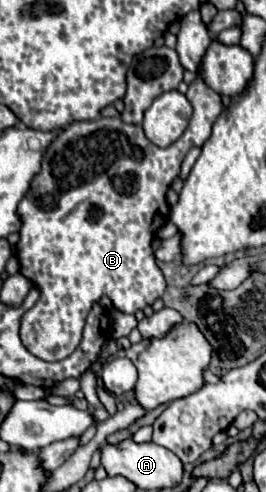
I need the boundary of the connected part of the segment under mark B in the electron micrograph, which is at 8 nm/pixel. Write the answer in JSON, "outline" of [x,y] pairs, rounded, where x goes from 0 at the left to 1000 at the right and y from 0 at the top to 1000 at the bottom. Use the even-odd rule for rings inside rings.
{"outline":[[[748,150],[741,163],[711,171],[695,195],[726,215],[718,248],[688,276],[620,305],[560,289],[530,256],[477,252],[447,236],[267,248],[229,260],[207,285],[192,285],[177,297],[154,325],[154,346],[132,354],[94,402],[64,423],[64,439],[79,447],[79,488],[64,496],[79,557],[154,585],[139,618],[94,634],[79,650],[79,691],[124,724],[177,736],[214,736],[267,724],[312,687],[320,646],[342,618],[387,598],[402,598],[432,626],[470,638],[508,638],[613,602],[628,577],[583,533],[568,492],[590,467],[635,451],[643,423],[628,415],[628,386],[673,358],[695,313],[733,297],[756,301],[756,293],[778,289],[793,260],[838,224],[823,191],[808,191]]]}

